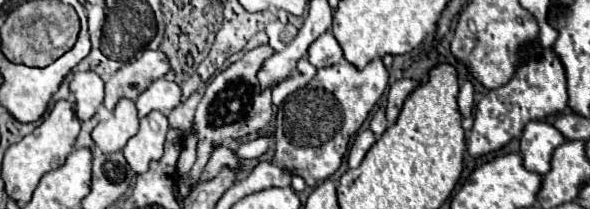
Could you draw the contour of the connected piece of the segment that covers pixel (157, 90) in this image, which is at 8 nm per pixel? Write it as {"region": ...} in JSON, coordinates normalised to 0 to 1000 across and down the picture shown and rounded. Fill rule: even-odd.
{"region":[[[266,378],[232,464],[229,502],[232,502],[236,560],[246,560],[259,522],[273,531],[276,550],[286,550],[286,531],[297,522],[303,483],[307,483],[303,407],[280,378]]]}

